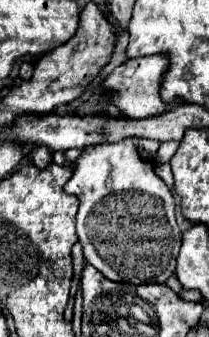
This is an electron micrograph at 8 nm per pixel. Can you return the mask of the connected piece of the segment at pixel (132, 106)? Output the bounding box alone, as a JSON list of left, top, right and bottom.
[102,56,180,118]

